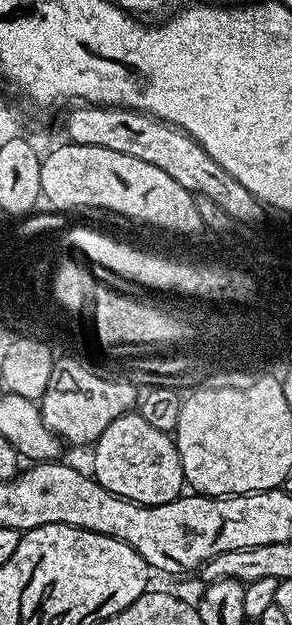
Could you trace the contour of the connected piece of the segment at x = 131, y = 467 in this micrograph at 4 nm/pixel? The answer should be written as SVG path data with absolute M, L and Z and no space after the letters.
M129 412L114 420L93 443L92 449L92 476L108 488L108 492L141 506L168 504L183 497L182 465L173 437L148 424L138 412Z

